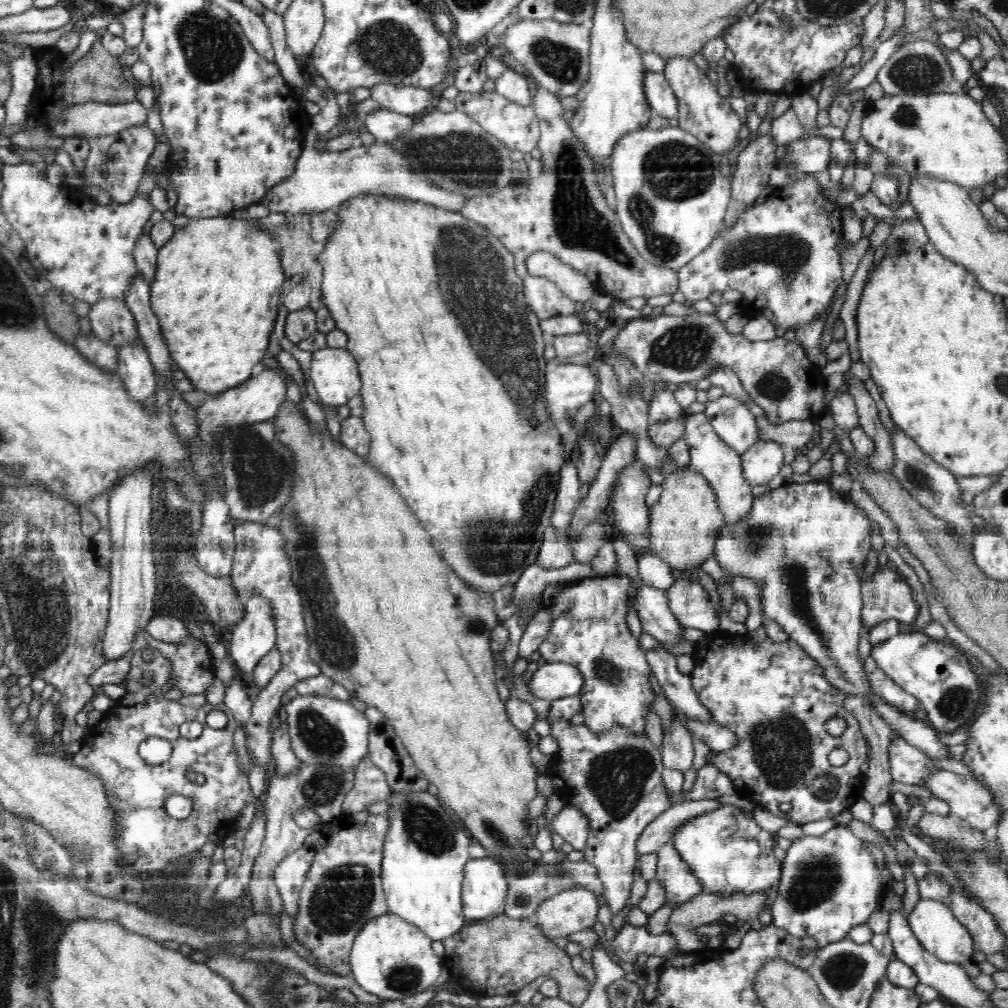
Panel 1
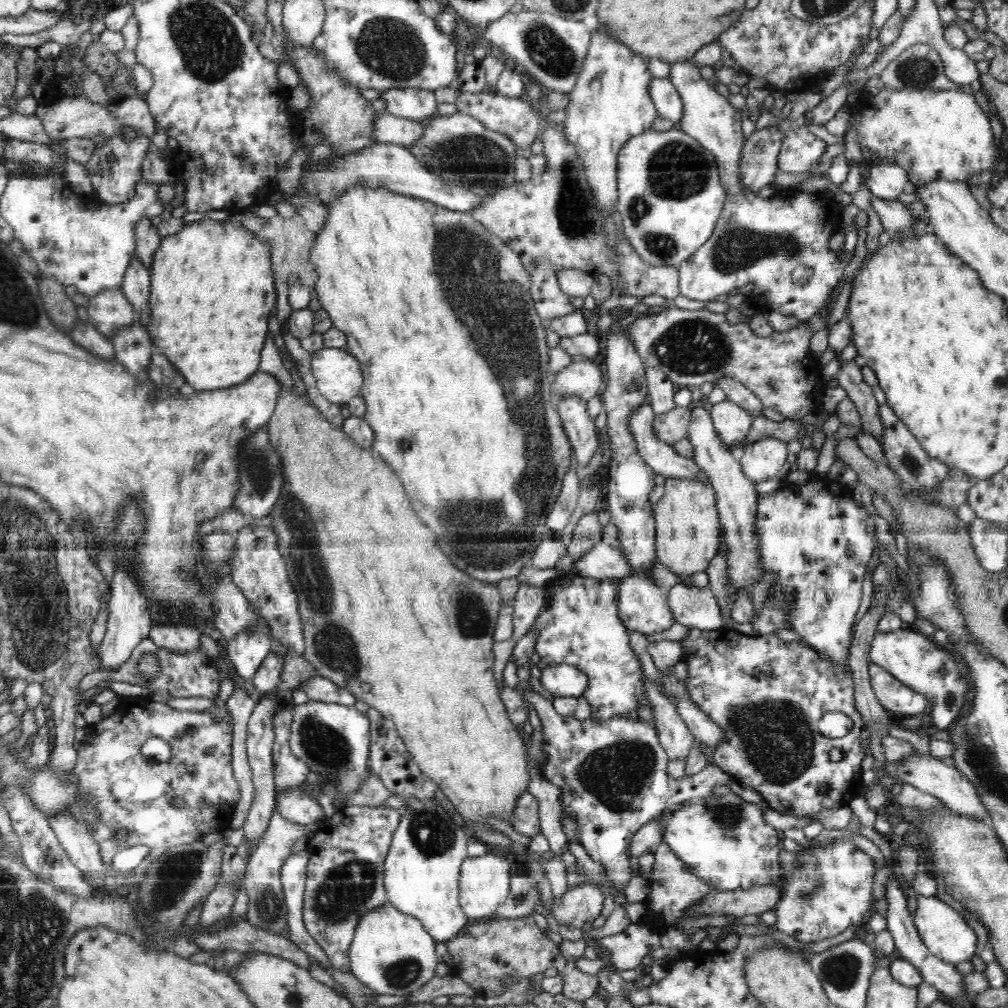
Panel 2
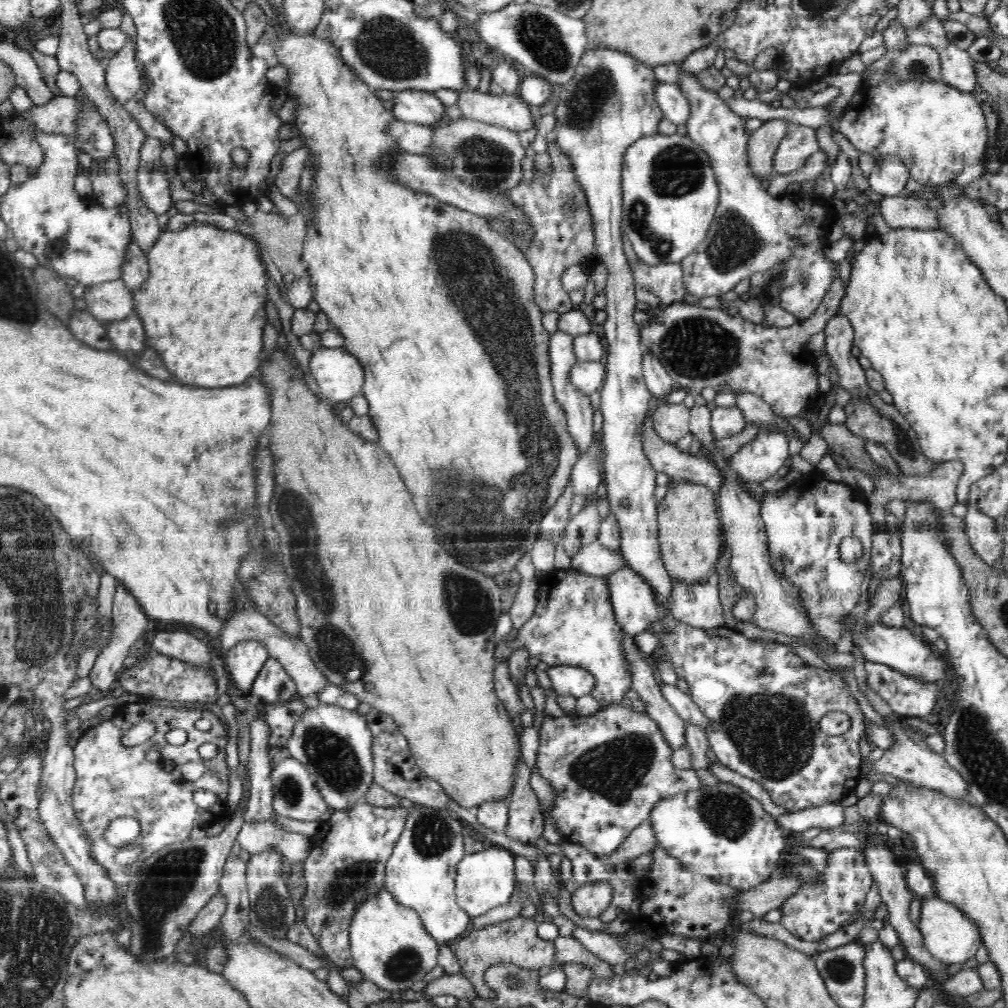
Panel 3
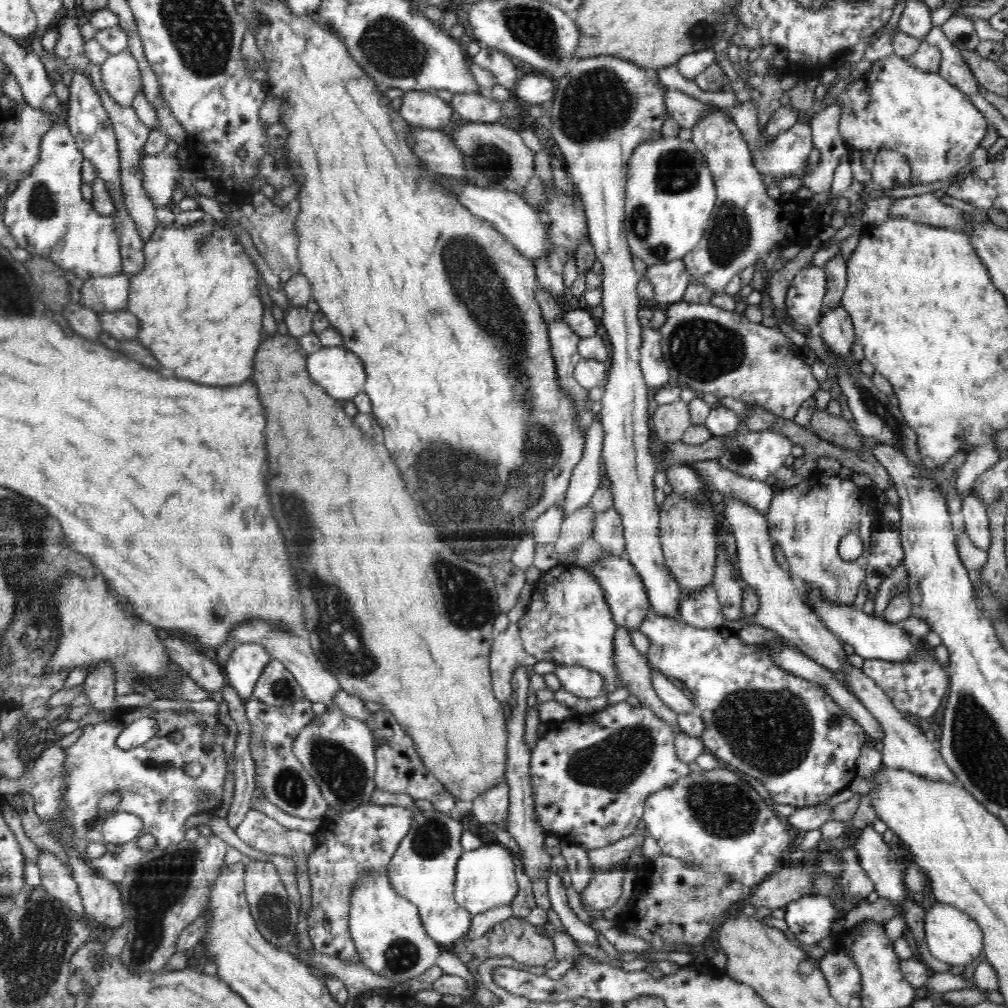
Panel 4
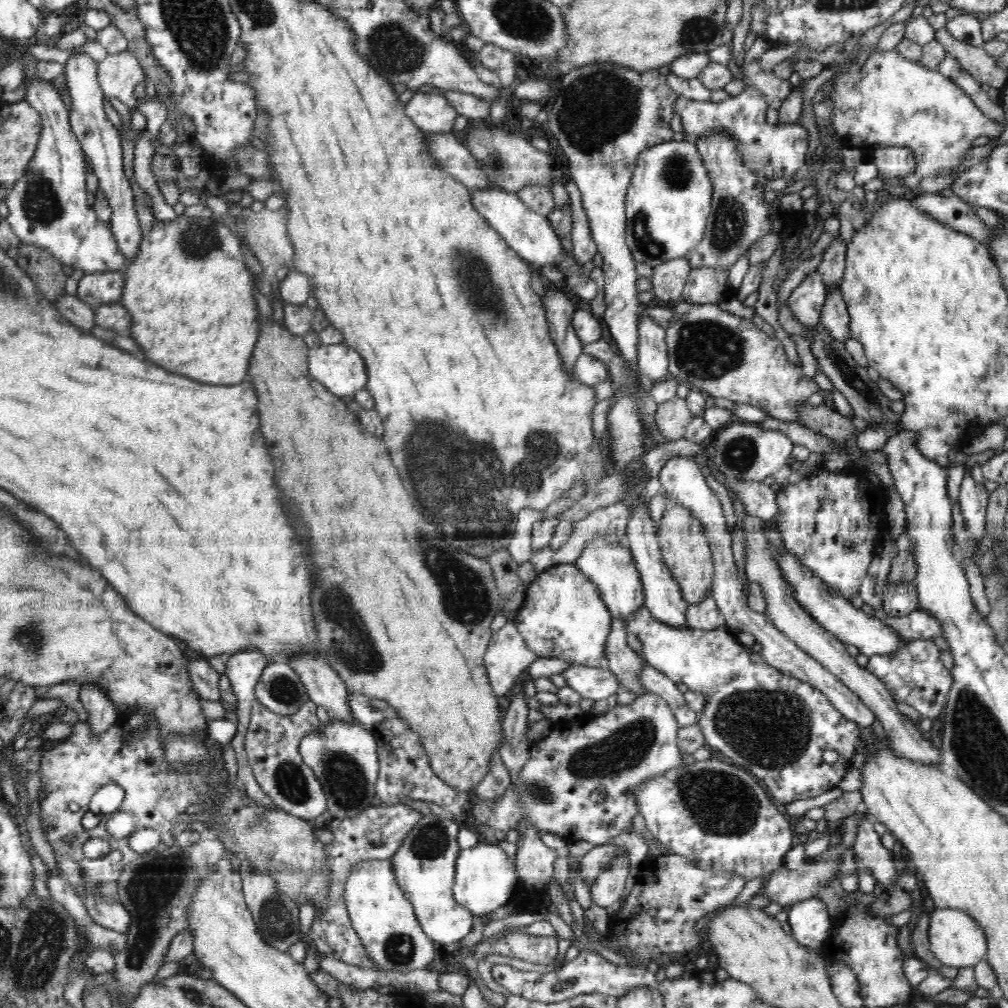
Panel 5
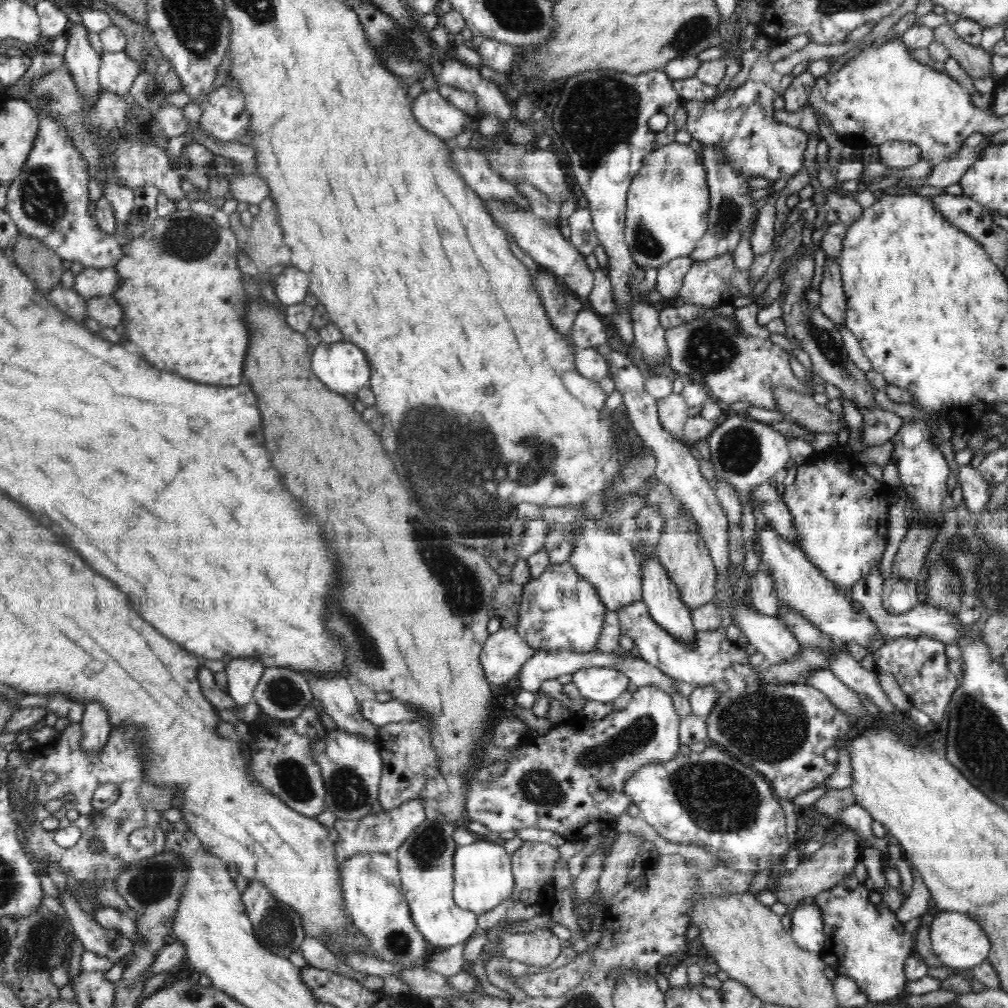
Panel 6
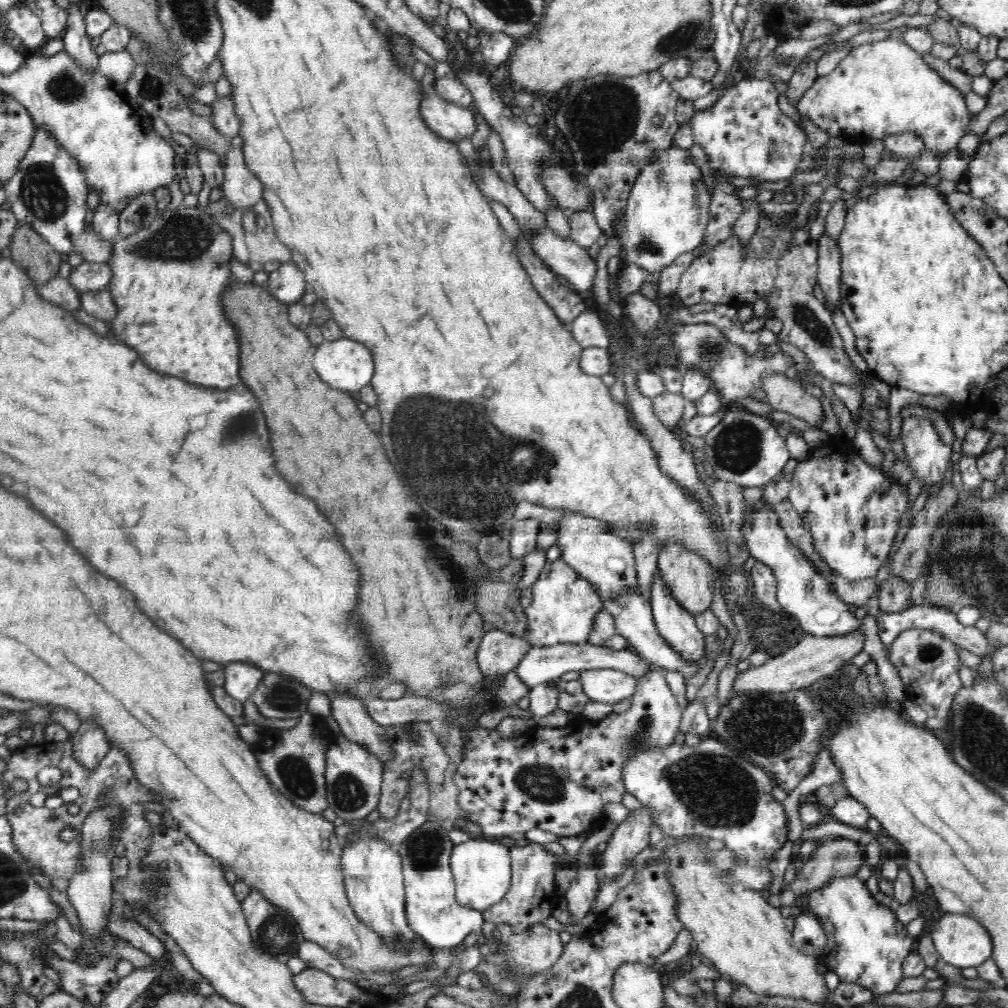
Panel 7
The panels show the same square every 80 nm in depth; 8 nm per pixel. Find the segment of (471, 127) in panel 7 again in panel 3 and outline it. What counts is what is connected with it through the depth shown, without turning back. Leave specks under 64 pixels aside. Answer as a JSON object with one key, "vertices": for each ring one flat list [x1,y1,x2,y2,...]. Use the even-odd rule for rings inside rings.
{"vertices":[[423,90,393,91,392,112,396,120,435,126,447,120,446,106,434,95]]}

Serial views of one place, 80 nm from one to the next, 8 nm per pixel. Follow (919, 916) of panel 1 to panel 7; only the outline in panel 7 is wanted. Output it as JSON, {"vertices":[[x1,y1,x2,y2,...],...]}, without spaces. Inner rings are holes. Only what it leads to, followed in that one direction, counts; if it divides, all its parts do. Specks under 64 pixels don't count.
{"vertices":[[946,913,930,936,940,959,958,969,980,966,993,954,989,932,967,915]]}

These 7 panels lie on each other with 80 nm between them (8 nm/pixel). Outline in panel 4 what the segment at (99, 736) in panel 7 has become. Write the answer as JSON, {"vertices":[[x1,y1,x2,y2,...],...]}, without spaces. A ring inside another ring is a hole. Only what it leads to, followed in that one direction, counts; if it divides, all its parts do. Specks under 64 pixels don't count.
{"vertices":[[106,662,98,664,90,671,90,674,87,674,83,684,84,693,88,695,88,705,92,705,93,709,100,710,100,712,114,709,115,714,119,711,114,700,116,698,114,674,114,669]]}

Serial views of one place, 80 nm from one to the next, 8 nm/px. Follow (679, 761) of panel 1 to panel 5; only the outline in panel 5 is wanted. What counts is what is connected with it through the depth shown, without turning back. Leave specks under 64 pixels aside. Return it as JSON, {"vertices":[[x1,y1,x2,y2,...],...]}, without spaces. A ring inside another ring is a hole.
{"vertices":[[612,617,610,634,606,640,607,667,617,675,621,690,630,691,637,697,647,694,647,689,640,683,640,672,646,660,626,641,626,625,624,620]]}

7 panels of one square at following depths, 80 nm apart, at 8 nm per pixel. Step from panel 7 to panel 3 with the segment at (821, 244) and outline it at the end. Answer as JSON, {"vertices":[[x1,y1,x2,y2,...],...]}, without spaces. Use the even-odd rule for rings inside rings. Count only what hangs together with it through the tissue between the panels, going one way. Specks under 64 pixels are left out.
{"vertices":[[836,314,824,328,825,351,831,358,839,376,839,384,844,390,856,395,870,394,870,385,865,377,865,369,858,363,858,358,850,352,853,346,853,326,847,316]]}

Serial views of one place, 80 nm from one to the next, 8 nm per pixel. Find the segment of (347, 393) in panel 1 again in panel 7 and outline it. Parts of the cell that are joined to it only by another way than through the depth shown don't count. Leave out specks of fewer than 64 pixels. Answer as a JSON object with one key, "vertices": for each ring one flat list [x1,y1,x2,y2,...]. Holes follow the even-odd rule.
{"vertices":[[342,337,316,346,314,370,318,376,340,390,360,390,374,376,373,353,356,339]]}

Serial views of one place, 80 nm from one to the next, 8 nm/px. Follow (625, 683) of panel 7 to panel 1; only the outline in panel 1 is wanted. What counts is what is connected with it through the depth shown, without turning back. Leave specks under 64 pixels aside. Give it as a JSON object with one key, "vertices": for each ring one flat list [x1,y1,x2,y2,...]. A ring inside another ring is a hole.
{"vertices":[[546,662,533,673,527,686,534,698,553,701,558,698,581,694,584,677,571,664]]}

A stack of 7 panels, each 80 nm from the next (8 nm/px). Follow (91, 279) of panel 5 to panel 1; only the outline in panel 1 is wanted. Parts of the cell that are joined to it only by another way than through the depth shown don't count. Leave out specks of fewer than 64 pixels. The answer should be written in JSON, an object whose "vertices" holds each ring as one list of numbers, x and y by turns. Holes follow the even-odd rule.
{"vertices":[[102,298,91,305,89,314,91,332,115,349,134,342,139,336,135,316,124,300]]}

